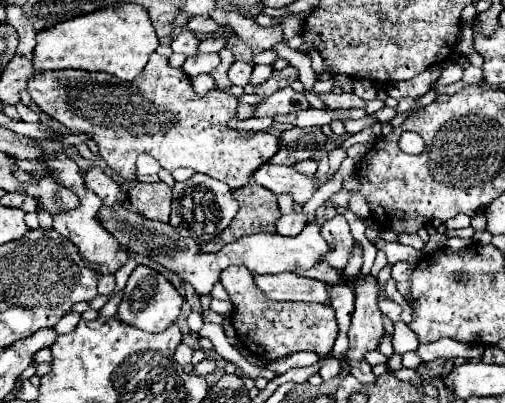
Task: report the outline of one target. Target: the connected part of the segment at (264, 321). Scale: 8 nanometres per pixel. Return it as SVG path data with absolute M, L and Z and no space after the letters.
M227 268L221 274L221 284L229 292L235 306L233 326L237 330L237 338L255 356L269 362L301 350L311 350L319 356L327 356L331 352L333 340L337 338L337 322L333 308L329 308L327 304L271 302L259 288L255 288L251 278L239 278L239 268Z

